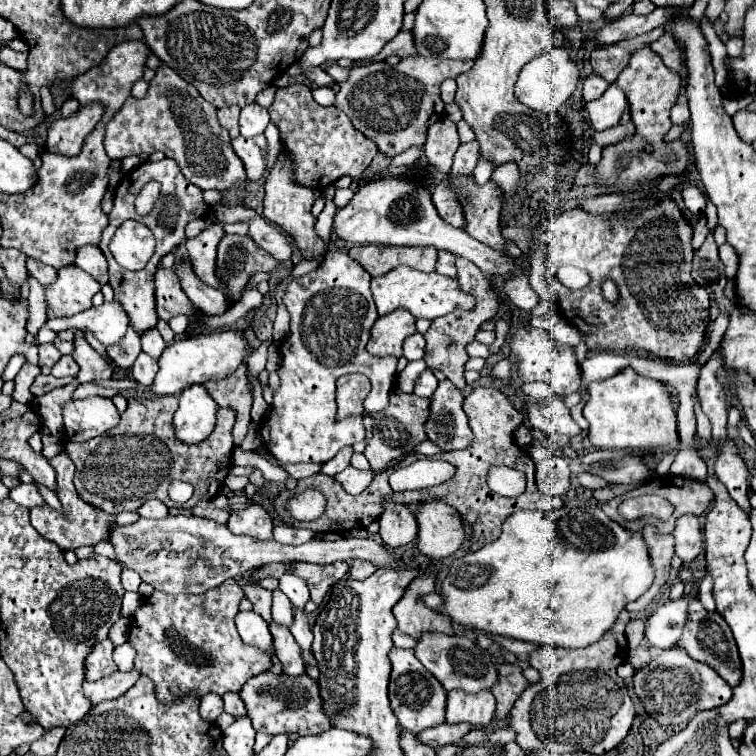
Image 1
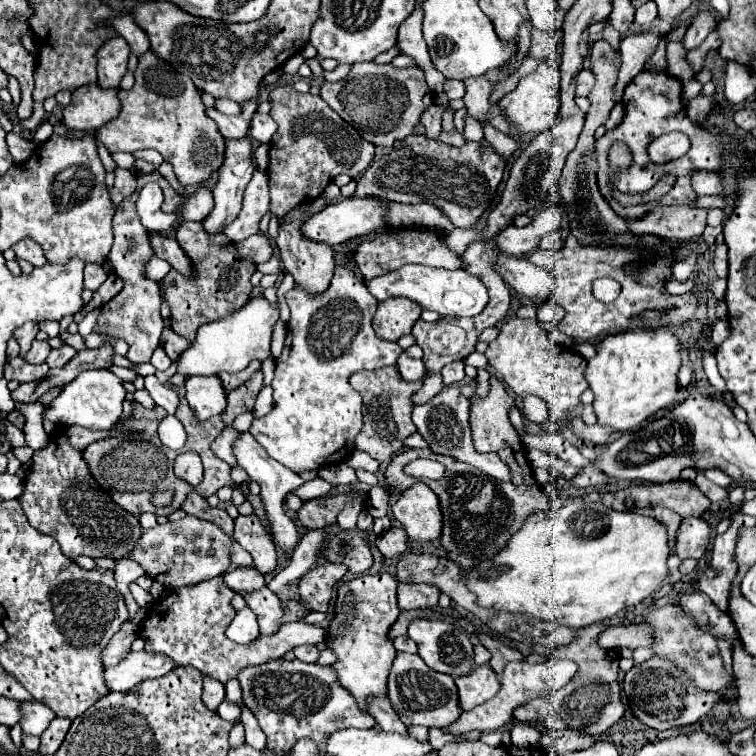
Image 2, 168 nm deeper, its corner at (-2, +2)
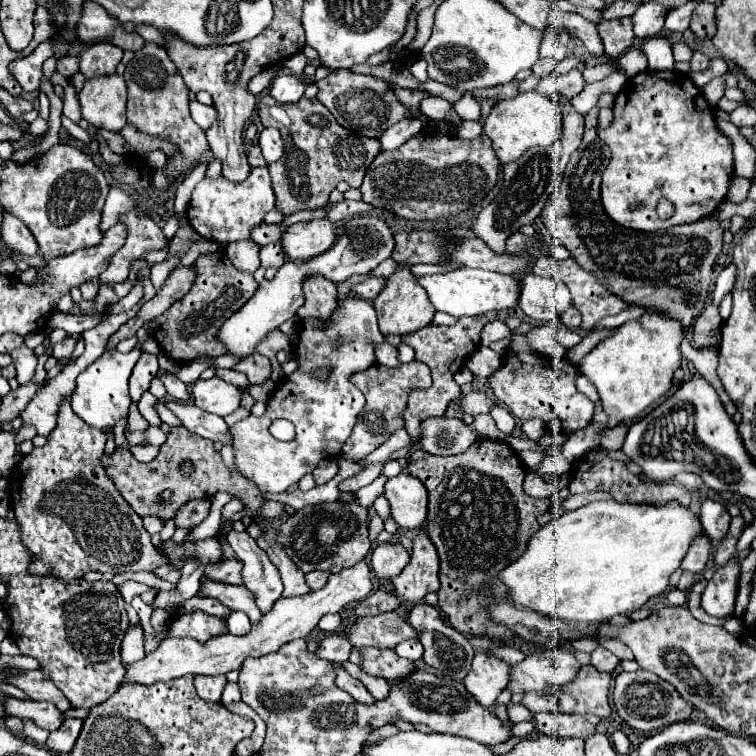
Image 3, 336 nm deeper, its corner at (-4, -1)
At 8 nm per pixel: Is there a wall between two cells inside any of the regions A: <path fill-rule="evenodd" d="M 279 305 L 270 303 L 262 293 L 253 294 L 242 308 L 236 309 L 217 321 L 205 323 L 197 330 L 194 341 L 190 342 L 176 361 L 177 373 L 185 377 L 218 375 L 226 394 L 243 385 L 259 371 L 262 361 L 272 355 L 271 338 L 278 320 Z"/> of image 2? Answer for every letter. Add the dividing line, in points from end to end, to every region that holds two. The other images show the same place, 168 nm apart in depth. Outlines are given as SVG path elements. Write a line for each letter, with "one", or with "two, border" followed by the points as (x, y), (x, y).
A: two, border (261, 362), (258, 359), (254, 359), (240, 370), (234, 372), (222, 371), (217, 374)

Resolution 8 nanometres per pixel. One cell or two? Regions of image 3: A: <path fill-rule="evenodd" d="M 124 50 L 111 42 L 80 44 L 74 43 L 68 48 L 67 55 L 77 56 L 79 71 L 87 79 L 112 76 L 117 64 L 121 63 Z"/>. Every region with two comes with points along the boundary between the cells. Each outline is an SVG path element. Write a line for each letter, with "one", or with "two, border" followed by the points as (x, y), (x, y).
A: one

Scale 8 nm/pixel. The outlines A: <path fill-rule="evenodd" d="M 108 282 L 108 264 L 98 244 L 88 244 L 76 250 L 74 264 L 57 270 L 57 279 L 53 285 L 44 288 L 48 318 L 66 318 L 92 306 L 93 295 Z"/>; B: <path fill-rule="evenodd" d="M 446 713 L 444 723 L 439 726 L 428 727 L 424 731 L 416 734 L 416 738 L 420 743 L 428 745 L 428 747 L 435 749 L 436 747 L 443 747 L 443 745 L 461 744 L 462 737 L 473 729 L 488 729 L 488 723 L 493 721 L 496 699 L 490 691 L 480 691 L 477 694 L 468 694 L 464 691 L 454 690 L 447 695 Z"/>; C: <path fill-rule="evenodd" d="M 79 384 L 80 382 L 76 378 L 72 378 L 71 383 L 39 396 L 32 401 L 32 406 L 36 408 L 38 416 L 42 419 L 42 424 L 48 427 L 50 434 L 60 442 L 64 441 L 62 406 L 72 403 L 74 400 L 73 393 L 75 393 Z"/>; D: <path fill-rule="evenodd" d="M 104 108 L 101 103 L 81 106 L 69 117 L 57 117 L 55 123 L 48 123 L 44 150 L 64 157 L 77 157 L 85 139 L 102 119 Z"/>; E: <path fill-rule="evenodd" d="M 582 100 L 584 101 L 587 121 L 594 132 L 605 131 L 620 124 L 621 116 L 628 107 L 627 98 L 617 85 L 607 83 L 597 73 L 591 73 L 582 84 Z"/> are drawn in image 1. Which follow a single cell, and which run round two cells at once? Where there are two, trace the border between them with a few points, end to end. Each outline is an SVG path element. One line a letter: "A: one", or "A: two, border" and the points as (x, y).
A: two, border (73, 264), (88, 272), (101, 285)
B: two, border (444, 723), (468, 722), (474, 728)
C: one
D: one
E: two, border (610, 84), (597, 98), (584, 103)

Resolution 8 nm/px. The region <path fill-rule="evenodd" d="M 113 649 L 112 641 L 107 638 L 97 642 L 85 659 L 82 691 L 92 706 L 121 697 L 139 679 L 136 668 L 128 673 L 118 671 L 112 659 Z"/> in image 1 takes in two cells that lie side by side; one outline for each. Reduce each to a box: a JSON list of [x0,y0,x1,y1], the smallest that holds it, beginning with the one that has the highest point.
[[84,638,118,682],[83,668,139,706]]

